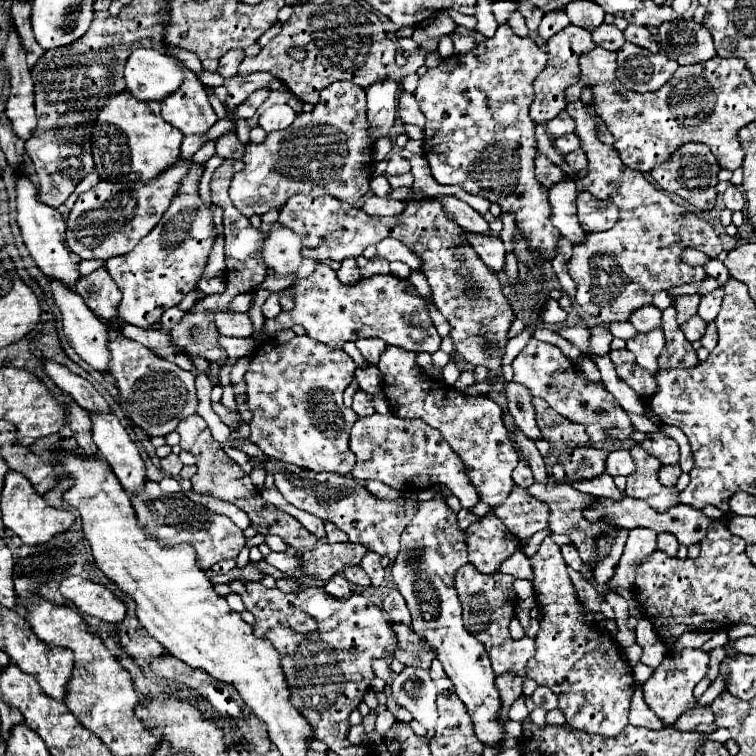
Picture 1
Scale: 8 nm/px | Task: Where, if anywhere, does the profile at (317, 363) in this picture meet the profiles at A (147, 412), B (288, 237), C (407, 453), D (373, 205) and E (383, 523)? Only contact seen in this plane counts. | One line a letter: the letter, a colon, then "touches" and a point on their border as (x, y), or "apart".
A: apart
B: apart
C: touches (350, 448)
D: apart
E: touches (304, 467)

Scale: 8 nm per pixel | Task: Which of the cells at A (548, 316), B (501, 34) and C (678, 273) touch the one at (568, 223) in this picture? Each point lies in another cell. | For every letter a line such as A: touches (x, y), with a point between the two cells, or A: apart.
A: apart
B: touches (550, 214)
C: touches (579, 240)

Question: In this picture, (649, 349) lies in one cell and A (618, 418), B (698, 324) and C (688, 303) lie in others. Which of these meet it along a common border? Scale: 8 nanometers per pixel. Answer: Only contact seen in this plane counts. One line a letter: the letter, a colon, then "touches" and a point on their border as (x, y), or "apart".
A: apart
B: apart
C: apart

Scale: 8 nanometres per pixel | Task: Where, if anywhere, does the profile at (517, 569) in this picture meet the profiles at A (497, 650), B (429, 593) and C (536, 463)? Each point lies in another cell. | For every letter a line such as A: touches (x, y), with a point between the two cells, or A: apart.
A: touches (507, 573)
B: apart
C: apart

